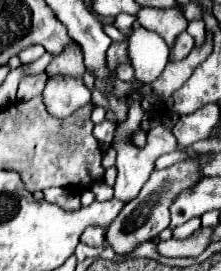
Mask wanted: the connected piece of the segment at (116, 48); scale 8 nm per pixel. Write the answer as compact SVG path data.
M124 40L122 44L112 44L112 46L108 48L106 58L108 58L108 66L110 66L112 72L116 70L118 64L130 62L130 60L128 60L128 50L126 50L126 46L128 46L128 40Z

